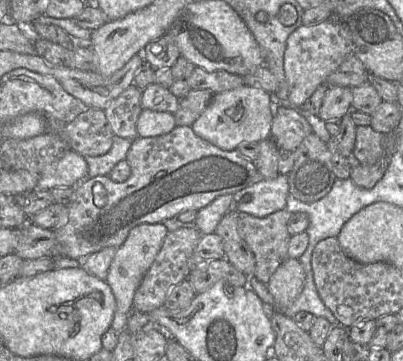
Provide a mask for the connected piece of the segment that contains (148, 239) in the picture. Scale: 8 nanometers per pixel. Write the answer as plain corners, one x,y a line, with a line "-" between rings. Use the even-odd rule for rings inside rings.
163,223
140,224
131,229
125,242
116,249
105,281
116,300
116,310
111,324
115,332
120,333
126,329
127,319
133,311
135,292
159,253
168,232

